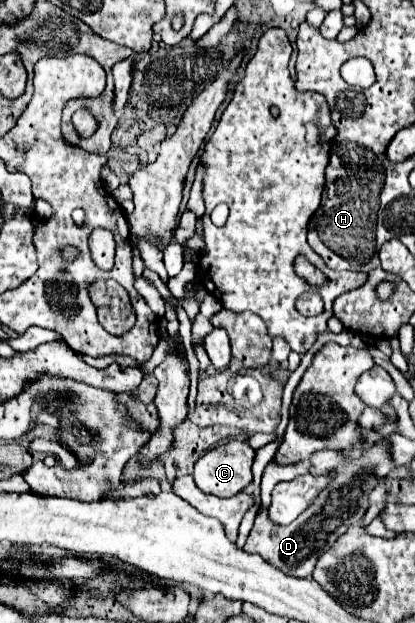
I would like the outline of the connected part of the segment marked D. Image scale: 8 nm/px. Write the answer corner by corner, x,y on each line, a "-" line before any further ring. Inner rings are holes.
376,435
376,437
364,437
362,439
362,449
360,449
358,459
350,459
344,455
344,451
338,449
322,449
310,457
310,473
312,475
328,475
334,473
332,481
328,483
326,489
320,491
320,495
310,503
310,507
290,525
276,525
268,517
268,509
260,509
256,515
254,527
248,535
248,541
244,549
248,553
258,553
270,565
282,569
284,573
290,573
292,577
310,577
314,571
314,565
318,557
322,555
320,547
330,549
334,541
346,533
350,525
364,517
368,509
368,499
370,497
360,497
360,477
376,477
376,479
386,479
390,469
394,467
392,455
390,455
390,441
388,437

